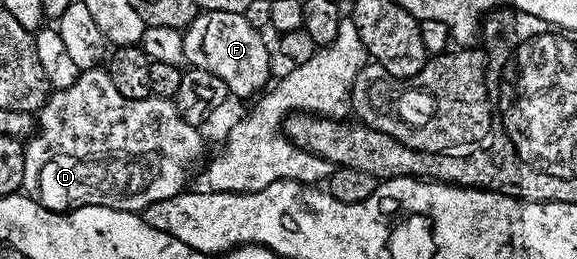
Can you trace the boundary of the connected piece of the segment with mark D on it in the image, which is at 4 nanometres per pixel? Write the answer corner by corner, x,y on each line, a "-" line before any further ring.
86,69
78,76
78,80
72,85
55,90
46,100
42,110
36,115
36,130
24,143
24,177
21,190
30,198
35,199
44,209
49,211
61,211
63,213
74,210
75,207
107,207
108,209
120,209
121,211
145,212
148,205
156,201
162,201
168,197
176,197
182,191
187,190
186,178
194,167
194,162
202,155
202,134
199,128
194,127
174,108
169,99
129,99
124,97
112,85
112,77
106,69

